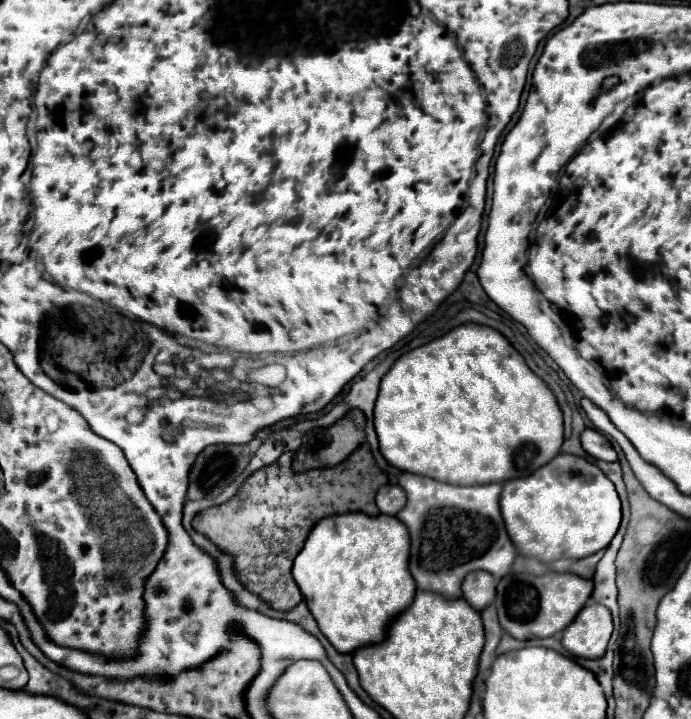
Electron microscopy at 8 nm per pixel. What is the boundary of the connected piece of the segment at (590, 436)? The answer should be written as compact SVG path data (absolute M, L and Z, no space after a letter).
M583 430L581 446L589 456L593 456L597 460L605 460L605 462L617 460L617 452L609 444L609 440L605 436L601 436L597 430Z

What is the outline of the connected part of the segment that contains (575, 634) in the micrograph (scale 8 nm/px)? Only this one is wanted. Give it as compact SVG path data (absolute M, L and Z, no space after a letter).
M587 604L563 630L563 646L579 658L601 658L611 636L611 612L601 604Z

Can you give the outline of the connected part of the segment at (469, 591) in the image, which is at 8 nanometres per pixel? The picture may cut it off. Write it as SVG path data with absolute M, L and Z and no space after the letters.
M473 572L463 582L463 598L477 612L485 610L495 596L495 578L489 572Z

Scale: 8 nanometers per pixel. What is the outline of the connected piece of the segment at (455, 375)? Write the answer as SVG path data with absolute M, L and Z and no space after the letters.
M461 324L445 336L403 354L381 380L375 404L375 432L383 458L411 474L473 486L523 478L561 452L563 416L553 392L537 378L509 340L479 324Z

